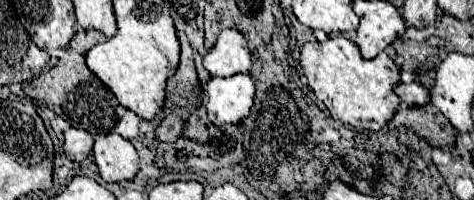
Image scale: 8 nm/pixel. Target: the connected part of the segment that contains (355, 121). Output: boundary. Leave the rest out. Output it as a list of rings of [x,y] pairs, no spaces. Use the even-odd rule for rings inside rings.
[[[336,36],[326,42],[304,44],[300,68],[308,78],[308,86],[314,90],[316,98],[324,102],[330,114],[360,132],[380,130],[400,108],[400,98],[394,94],[394,86],[400,84],[400,68],[386,52],[380,52],[372,60],[364,60],[352,40]]]

